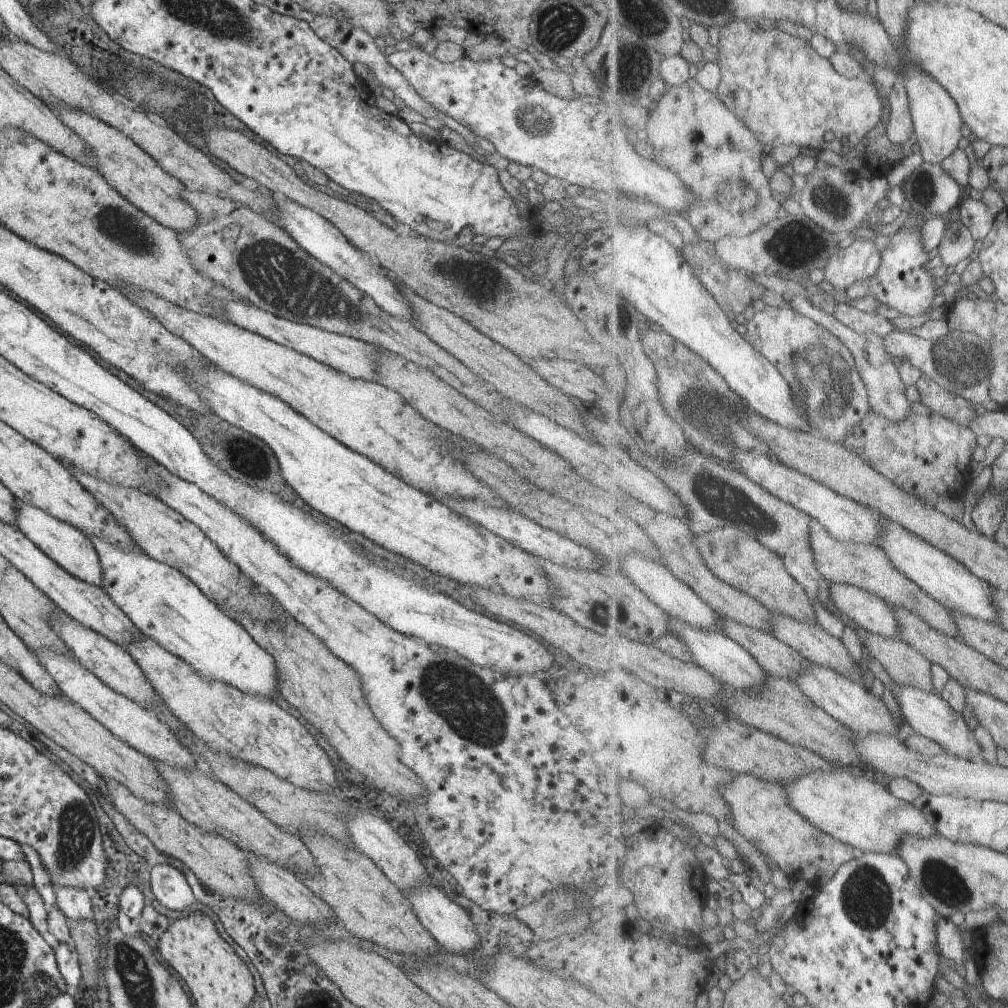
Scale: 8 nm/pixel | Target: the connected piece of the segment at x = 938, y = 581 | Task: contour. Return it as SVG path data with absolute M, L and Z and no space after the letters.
M890 517L886 518L886 524L884 524L882 546L888 550L894 564L902 572L907 573L922 589L952 611L978 618L978 620L984 620L984 622L990 622L990 624L996 624L996 626L1004 626L1002 614L1000 614L1002 610L994 602L994 598L996 598L994 596L994 586L974 574L964 562L960 562L952 554L938 548L933 542L918 536L896 519Z

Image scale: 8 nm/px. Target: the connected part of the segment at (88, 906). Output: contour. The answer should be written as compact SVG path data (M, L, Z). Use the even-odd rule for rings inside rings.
M60 886L53 889L57 908L70 923L77 924L80 920L94 920L91 898L84 888Z

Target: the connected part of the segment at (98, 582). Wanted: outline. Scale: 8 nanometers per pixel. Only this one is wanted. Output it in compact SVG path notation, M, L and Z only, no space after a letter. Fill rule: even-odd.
M16 499L16 527L22 531L44 554L47 554L58 566L61 566L82 582L98 586L102 589L102 566L98 552L95 552L92 542L87 540L85 534L67 522L58 520L46 514L40 508L34 508L22 500Z

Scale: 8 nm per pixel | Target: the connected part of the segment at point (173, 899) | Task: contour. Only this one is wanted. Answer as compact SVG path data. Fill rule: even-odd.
M160 863L152 868L152 892L164 908L186 910L195 898L186 878L177 868Z

